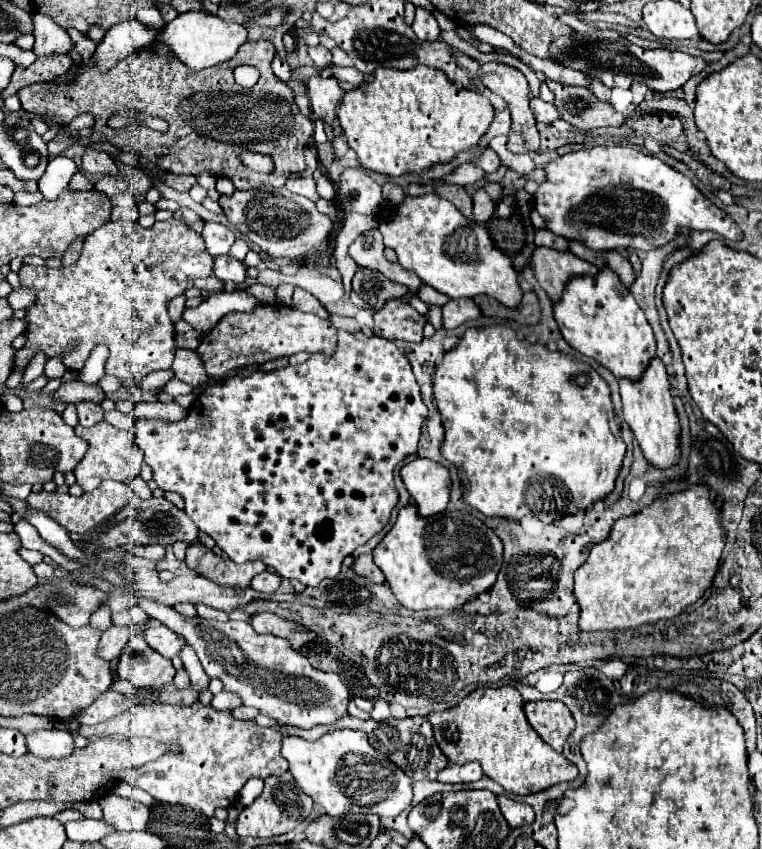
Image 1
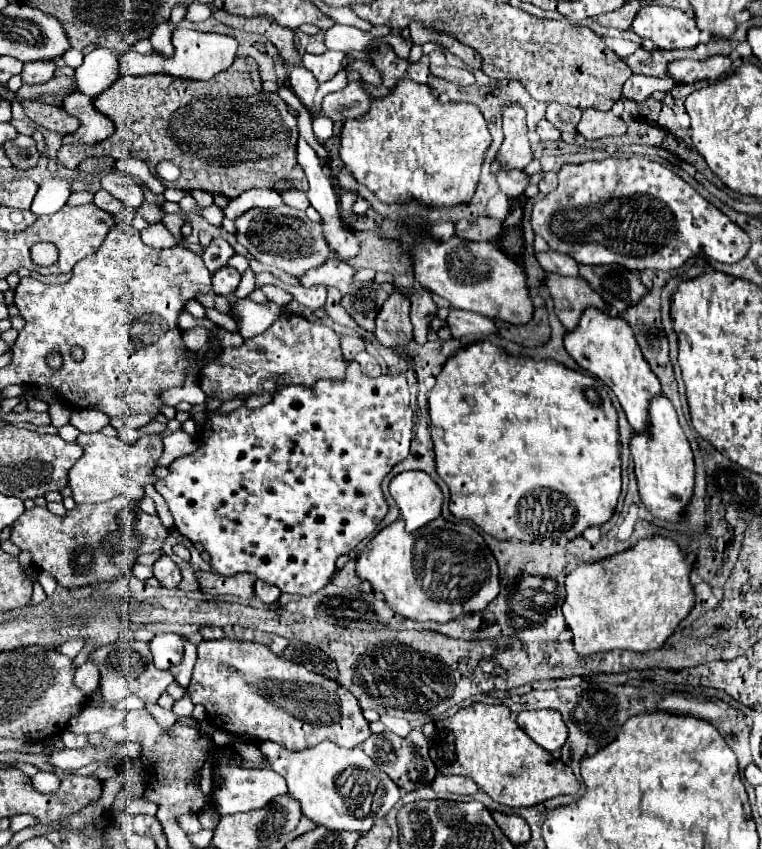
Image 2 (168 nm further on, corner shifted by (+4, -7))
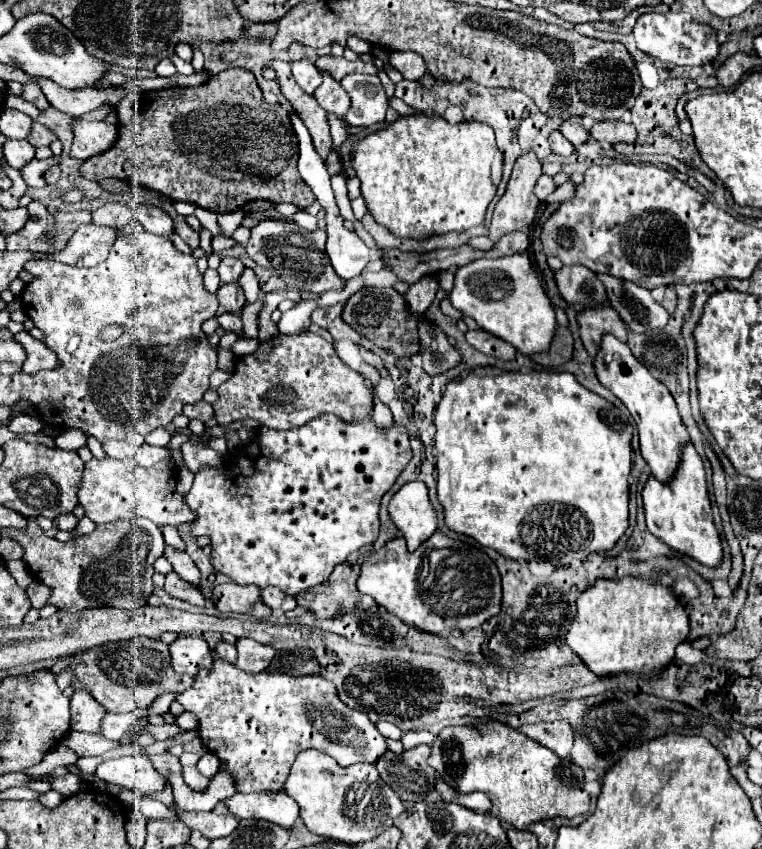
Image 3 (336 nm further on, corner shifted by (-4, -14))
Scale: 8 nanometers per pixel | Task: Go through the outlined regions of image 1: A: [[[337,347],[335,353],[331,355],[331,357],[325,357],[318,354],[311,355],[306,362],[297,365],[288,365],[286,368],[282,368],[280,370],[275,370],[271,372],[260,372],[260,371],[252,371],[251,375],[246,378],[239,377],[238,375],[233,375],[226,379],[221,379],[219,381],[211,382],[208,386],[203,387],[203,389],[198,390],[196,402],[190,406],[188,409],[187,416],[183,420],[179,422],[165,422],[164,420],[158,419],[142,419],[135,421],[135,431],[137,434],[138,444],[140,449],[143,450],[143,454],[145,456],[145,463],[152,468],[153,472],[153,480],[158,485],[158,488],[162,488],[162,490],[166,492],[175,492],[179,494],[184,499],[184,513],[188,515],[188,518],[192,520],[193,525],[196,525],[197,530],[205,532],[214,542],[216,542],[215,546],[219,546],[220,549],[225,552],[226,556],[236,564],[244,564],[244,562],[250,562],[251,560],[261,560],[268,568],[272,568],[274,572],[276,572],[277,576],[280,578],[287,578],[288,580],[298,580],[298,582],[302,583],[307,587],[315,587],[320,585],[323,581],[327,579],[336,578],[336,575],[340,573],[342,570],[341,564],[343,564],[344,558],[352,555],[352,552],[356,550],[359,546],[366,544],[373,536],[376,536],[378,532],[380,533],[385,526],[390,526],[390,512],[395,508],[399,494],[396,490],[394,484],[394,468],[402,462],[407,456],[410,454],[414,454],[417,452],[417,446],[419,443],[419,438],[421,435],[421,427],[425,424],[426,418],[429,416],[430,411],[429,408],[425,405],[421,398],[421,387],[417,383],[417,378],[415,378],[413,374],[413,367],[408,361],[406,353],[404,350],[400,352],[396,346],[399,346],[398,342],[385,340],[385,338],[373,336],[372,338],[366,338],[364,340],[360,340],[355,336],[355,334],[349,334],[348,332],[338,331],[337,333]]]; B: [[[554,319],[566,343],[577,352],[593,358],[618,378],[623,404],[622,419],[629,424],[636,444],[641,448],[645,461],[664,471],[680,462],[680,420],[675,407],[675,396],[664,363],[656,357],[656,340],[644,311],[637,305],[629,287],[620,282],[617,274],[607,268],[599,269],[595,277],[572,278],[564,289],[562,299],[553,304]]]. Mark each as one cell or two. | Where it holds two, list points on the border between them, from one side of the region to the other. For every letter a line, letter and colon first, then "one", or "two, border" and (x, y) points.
A: one
B: two, border (655, 356), (639, 380), (620, 380)

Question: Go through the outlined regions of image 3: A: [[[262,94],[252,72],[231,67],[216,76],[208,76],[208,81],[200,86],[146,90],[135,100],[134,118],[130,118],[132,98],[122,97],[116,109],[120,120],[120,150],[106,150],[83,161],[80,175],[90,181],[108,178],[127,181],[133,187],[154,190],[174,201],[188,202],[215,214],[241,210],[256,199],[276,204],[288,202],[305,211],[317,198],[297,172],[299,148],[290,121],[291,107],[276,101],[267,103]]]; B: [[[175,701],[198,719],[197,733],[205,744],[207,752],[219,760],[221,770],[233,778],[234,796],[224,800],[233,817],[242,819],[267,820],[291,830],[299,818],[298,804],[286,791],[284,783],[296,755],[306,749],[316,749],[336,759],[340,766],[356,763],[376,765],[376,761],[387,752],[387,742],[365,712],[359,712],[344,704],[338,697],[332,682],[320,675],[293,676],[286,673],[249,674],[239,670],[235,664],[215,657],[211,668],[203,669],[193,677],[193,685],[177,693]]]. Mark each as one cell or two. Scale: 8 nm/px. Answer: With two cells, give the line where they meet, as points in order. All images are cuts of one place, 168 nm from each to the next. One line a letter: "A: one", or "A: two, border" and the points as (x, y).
A: one
B: two, border (282, 790), (258, 791), (235, 793)

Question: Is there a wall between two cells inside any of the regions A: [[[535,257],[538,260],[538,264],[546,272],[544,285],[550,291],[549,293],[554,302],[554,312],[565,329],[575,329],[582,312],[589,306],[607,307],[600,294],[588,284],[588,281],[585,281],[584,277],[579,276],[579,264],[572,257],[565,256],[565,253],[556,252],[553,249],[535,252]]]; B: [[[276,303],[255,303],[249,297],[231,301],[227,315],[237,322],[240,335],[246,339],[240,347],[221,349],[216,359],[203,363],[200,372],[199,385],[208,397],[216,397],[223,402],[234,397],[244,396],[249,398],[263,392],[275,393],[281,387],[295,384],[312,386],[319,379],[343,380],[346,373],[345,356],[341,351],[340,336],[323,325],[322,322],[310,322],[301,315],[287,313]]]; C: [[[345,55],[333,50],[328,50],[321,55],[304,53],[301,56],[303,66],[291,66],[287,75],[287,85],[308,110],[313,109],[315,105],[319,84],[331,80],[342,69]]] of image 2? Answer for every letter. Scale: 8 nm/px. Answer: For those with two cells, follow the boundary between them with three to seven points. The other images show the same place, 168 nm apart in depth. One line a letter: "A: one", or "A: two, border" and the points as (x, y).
A: two, border (546, 273), (557, 272), (567, 276), (578, 276)
B: two, border (283, 311), (260, 334), (246, 339)
C: two, border (302, 66), (312, 74), (319, 83)

